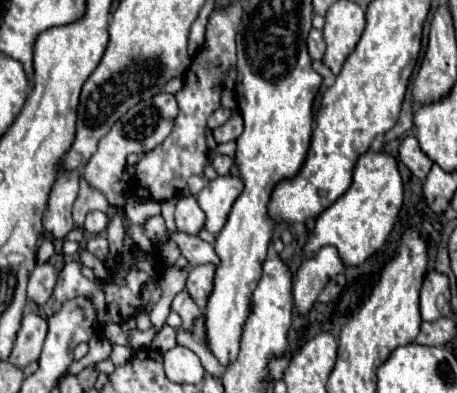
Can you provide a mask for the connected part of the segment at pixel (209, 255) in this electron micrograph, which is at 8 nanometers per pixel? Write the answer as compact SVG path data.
M167 230L167 240L175 242L181 250L181 254L189 260L191 266L199 266L199 264L205 264L205 262L211 262L211 264L219 264L219 256L215 254L213 246L203 242L199 236L187 236L185 232L171 232Z

